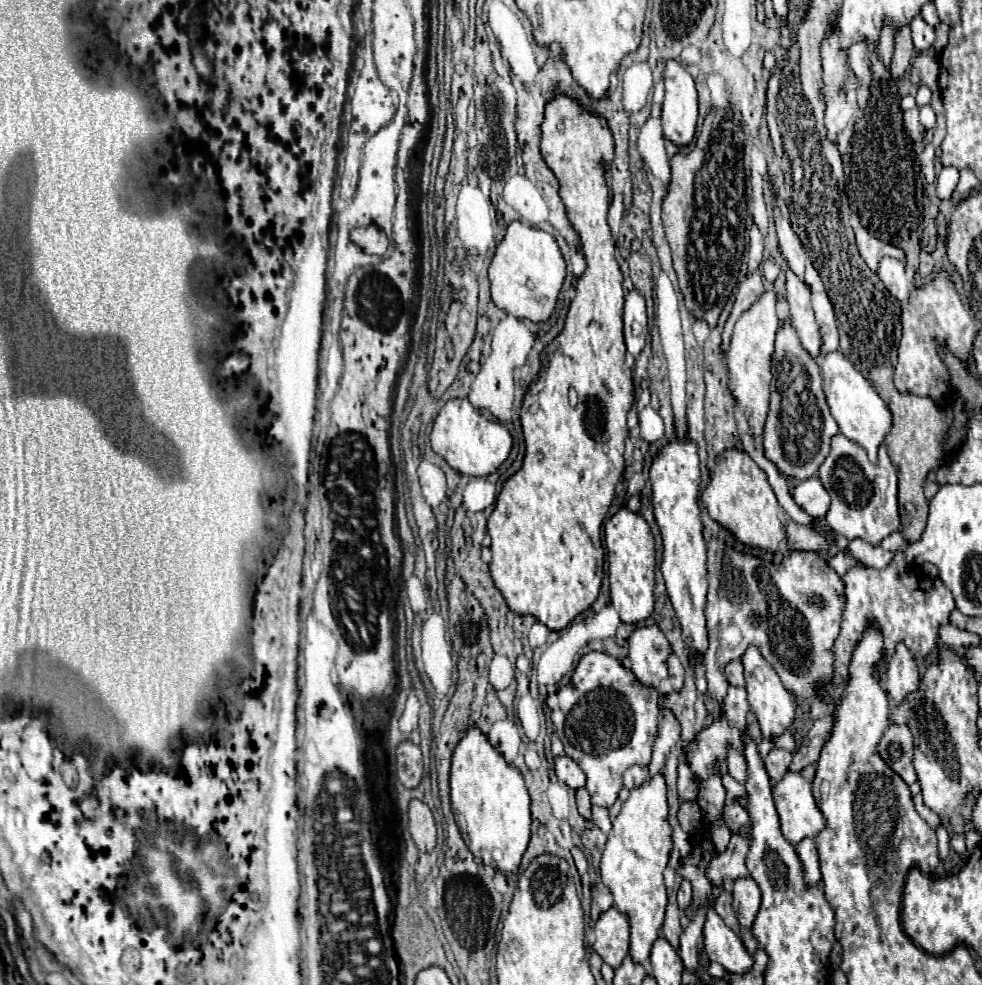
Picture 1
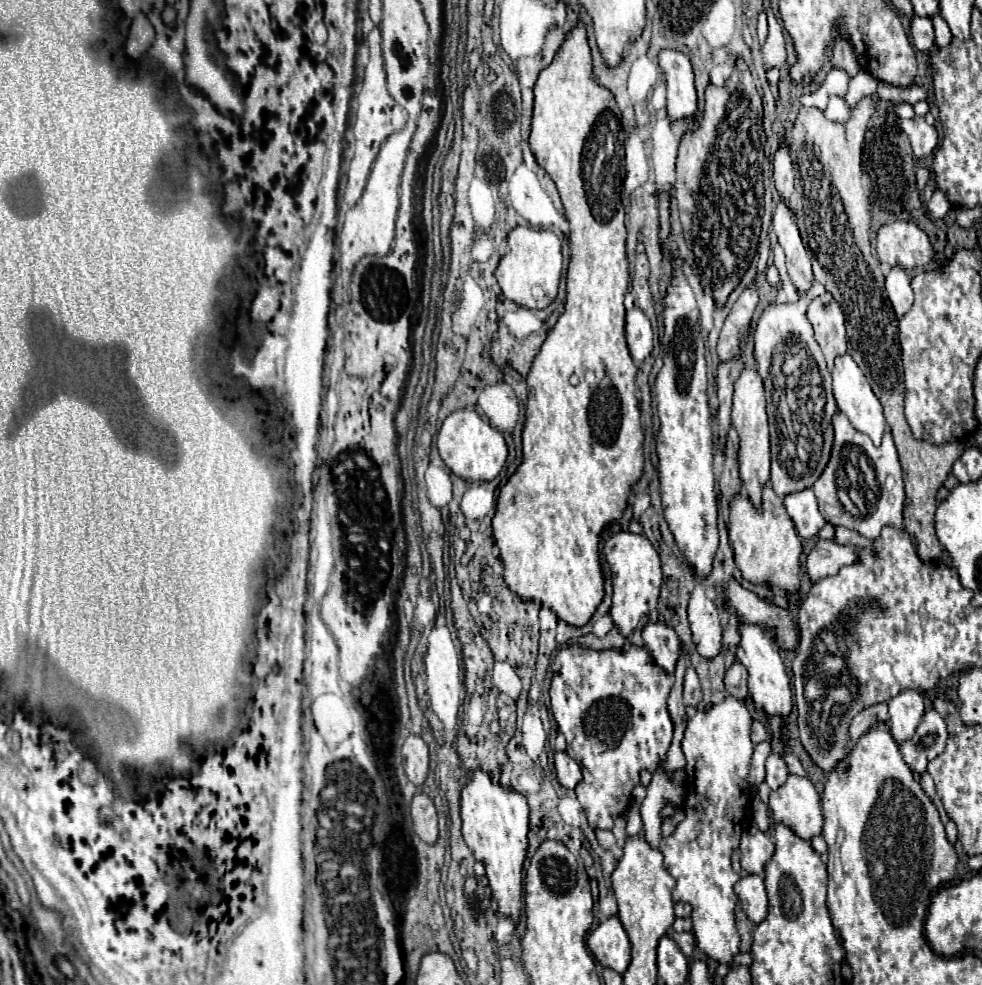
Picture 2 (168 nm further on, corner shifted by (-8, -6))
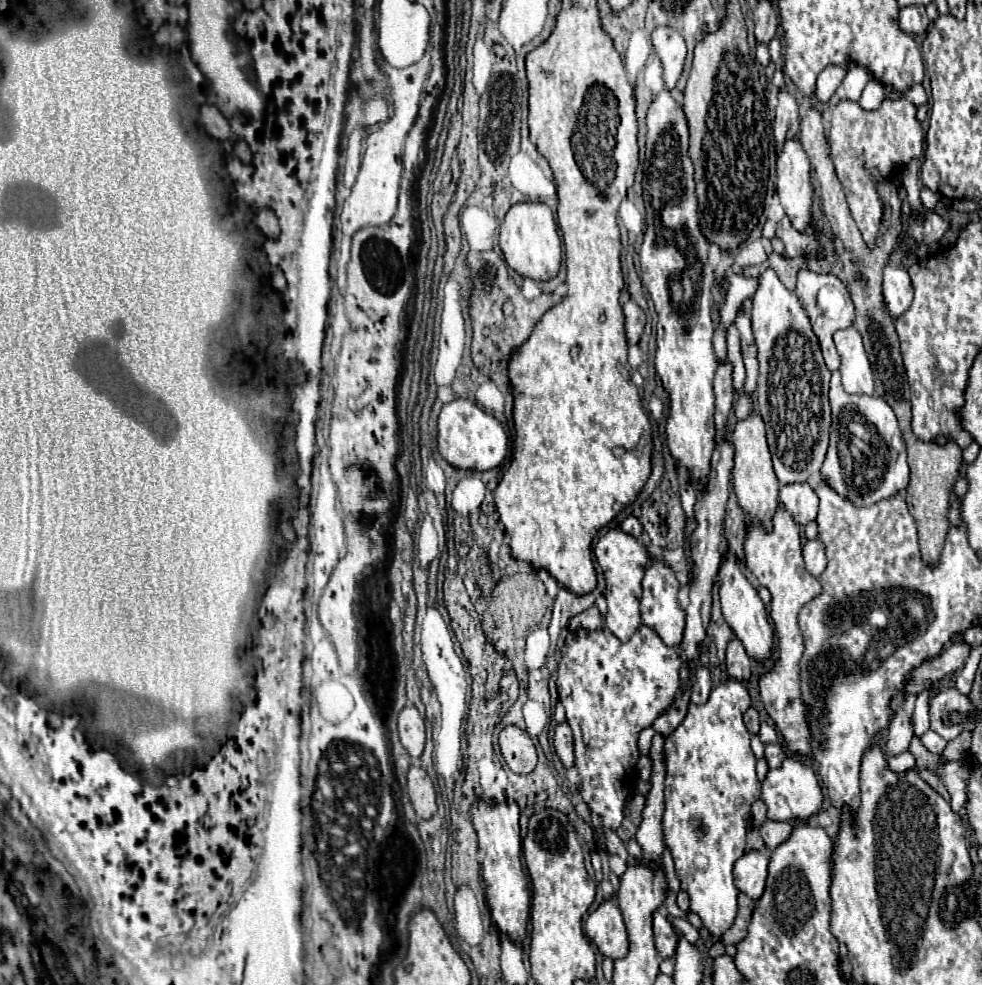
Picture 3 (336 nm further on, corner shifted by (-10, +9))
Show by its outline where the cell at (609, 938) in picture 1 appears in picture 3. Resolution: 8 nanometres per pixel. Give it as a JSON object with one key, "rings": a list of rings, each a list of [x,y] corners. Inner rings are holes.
{"rings":[[[604,901],[592,911],[584,923],[588,939],[600,949],[602,955],[622,959],[628,953],[628,933],[622,913],[614,901]]]}

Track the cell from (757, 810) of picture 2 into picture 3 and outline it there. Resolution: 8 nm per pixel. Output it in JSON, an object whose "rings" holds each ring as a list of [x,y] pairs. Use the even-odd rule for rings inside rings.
{"rings":[[[756,799],[754,803],[752,803],[752,825],[756,825],[756,827],[760,827],[764,821],[766,821],[766,805],[764,805],[764,801],[762,799]]]}

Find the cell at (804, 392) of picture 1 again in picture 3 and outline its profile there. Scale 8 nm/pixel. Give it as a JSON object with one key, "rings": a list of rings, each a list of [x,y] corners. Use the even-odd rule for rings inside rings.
{"rings":[[[772,269],[760,275],[760,287],[752,297],[752,331],[760,361],[758,405],[766,421],[776,477],[780,485],[808,481],[818,473],[828,449],[830,371],[802,301],[780,283]]]}

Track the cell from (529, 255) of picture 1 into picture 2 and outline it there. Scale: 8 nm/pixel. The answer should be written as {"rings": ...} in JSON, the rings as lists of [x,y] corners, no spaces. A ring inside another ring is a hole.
{"rings":[[[516,226],[508,234],[508,252],[498,262],[496,278],[508,300],[514,300],[518,306],[524,308],[546,308],[558,294],[562,260],[562,246],[552,230]]]}

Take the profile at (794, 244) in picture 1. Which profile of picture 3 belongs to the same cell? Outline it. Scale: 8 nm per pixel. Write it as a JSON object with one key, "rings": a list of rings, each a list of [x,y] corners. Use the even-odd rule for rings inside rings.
{"rings":[[[780,91],[776,119],[774,119],[774,139],[776,151],[782,151],[782,145],[788,139],[798,139],[800,135],[800,117],[798,117],[798,103],[788,91]]]}

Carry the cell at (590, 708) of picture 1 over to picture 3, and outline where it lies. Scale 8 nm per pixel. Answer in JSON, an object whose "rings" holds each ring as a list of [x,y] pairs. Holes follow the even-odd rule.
{"rings":[[[642,625],[626,643],[614,637],[610,631],[588,631],[578,629],[566,635],[564,645],[560,649],[562,659],[558,663],[558,697],[566,709],[566,723],[574,733],[574,751],[576,751],[576,771],[580,777],[578,791],[592,811],[598,815],[604,827],[618,829],[622,823],[622,809],[628,795],[634,791],[636,783],[636,761],[638,753],[638,737],[650,727],[656,717],[672,709],[674,697],[680,687],[678,669],[680,669],[680,647],[668,647],[664,641],[650,629]]]}

